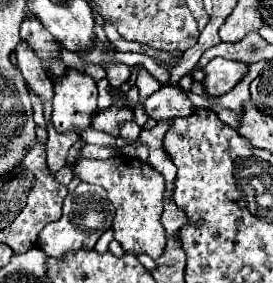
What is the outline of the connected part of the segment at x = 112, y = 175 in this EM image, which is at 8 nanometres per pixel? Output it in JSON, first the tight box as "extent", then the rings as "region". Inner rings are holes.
{"extent":[73,154,165,260],"region":[[[115,154],[109,160],[77,160],[73,166],[73,174],[81,182],[99,184],[107,190],[107,198],[115,206],[115,218],[113,218],[113,232],[115,240],[123,246],[123,250],[131,250],[135,254],[147,254],[153,260],[157,260],[165,246],[165,230],[161,226],[161,214],[163,214],[163,190],[165,180],[163,176],[147,166],[145,162],[139,162],[137,158]]]}

